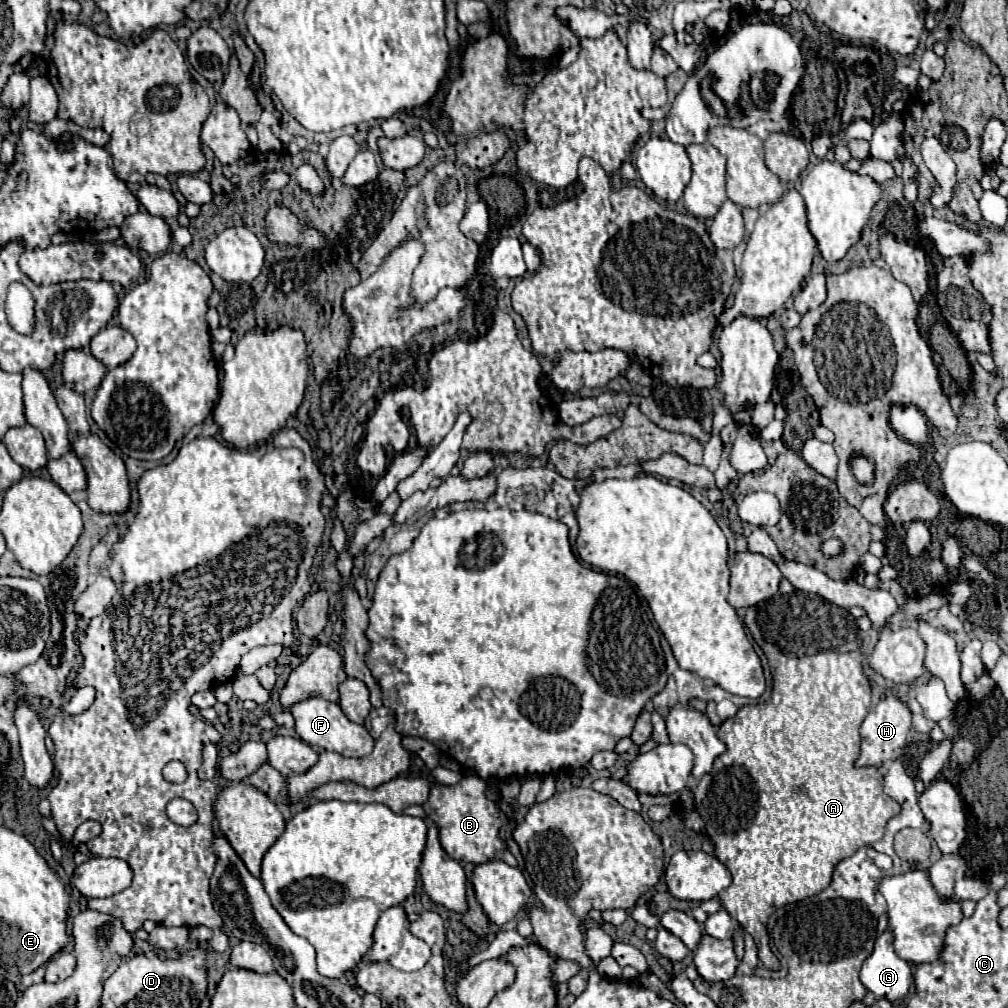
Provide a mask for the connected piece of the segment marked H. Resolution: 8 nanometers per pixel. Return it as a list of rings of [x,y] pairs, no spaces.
[[[887,694],[875,710],[867,714],[867,718],[861,724],[861,754],[855,762],[855,766],[883,766],[893,760],[897,760],[903,754],[903,748],[907,744],[907,732],[911,730],[911,712],[909,708],[899,702],[893,694]]]

